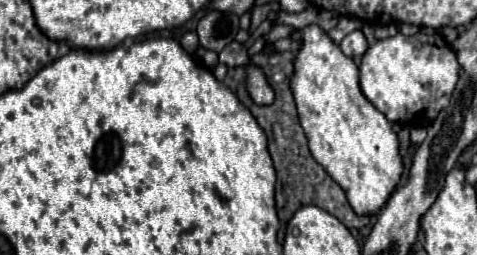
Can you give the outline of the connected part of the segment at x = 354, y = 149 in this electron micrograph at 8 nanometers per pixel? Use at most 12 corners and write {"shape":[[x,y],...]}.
{"shape":[[297,30],[293,96],[311,156],[375,216],[399,138],[357,64]]}

